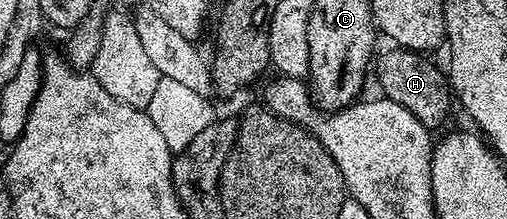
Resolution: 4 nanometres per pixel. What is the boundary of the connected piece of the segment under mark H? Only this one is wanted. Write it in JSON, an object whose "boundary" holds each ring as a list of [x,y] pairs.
{"boundary":[[[391,49],[384,56],[377,58],[374,63],[374,79],[380,82],[383,98],[397,102],[403,109],[408,109],[429,129],[443,121],[454,107],[454,92],[450,86],[450,80],[443,70],[440,71],[431,63],[427,54],[419,51],[406,51],[403,49]]]}

